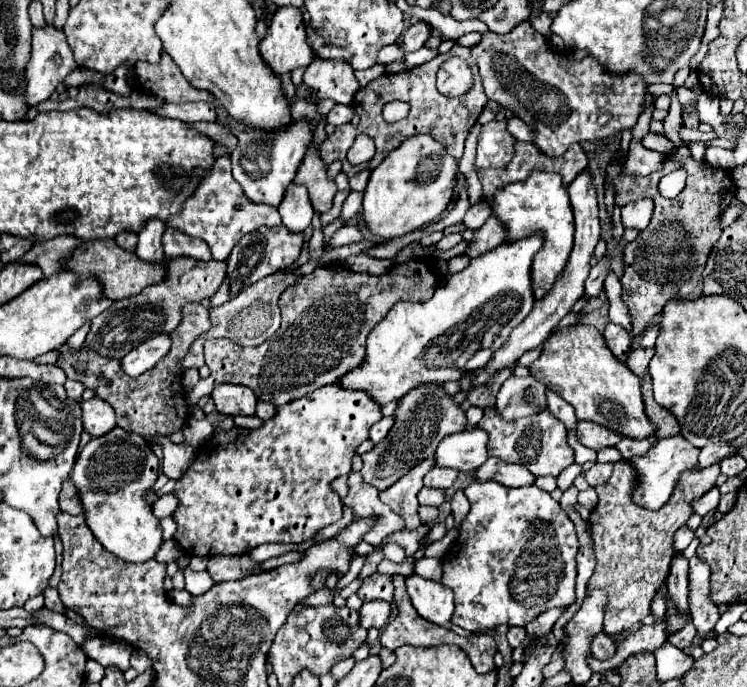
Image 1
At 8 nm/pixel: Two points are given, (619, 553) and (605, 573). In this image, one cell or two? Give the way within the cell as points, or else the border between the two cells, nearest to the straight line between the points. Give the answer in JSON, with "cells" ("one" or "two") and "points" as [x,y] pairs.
{"cells":"one","points":[[612,567]]}

